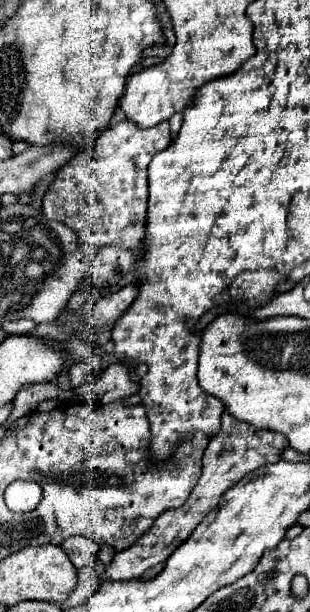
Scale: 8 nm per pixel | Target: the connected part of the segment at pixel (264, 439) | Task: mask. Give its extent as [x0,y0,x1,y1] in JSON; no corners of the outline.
[105,412,287,580]

